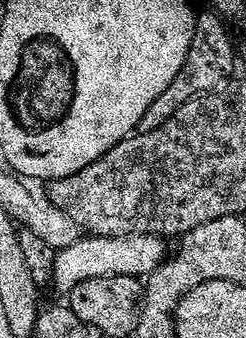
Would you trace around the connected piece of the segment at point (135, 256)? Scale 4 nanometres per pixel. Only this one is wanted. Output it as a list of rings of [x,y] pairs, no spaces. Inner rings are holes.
[[[99,233],[87,235],[76,239],[74,245],[66,245],[56,252],[50,283],[61,293],[72,291],[74,285],[78,285],[78,281],[86,281],[90,277],[111,275],[147,277],[166,258],[165,240],[158,235],[123,235],[113,239],[109,235]]]

